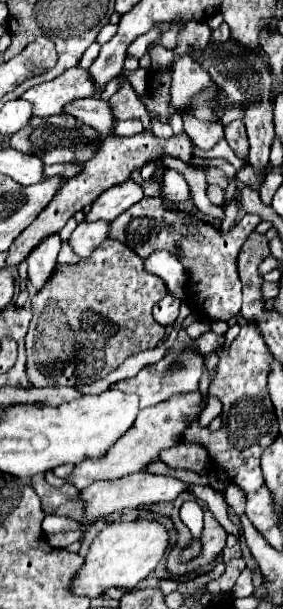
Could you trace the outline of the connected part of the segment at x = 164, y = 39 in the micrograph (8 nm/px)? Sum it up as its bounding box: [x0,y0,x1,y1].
[160,20,182,50]

